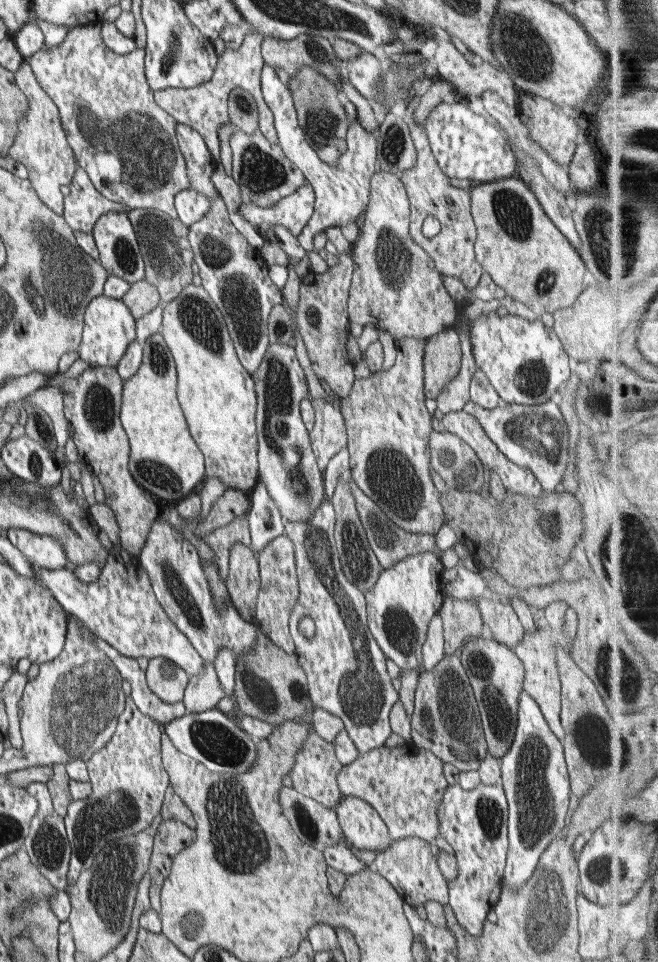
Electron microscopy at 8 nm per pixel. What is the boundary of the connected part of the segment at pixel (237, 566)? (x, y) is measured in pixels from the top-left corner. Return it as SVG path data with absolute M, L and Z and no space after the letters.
M237 541L230 549L230 569L228 577L224 580L227 585L228 596L238 614L246 622L256 623L256 599L261 585L261 576L259 573L259 560L254 557L254 551L250 546L246 546Z

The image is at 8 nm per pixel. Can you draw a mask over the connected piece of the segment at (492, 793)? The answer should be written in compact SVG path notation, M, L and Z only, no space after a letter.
M481 782L474 790L466 790L458 783L449 785L443 794L440 806L438 806L439 834L454 849L456 866L459 867L456 879L448 881L449 905L453 908L460 926L472 936L482 934L486 916L495 907L501 895L501 884L503 883L508 851L507 819L507 798L501 783L484 784Z

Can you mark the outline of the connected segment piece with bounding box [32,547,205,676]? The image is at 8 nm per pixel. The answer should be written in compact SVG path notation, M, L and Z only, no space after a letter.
M122 547L114 548L110 552L106 562L102 566L102 573L96 582L85 583L79 581L75 572L65 567L58 570L48 570L42 567L33 567L37 580L51 591L57 602L64 608L64 611L74 615L81 620L91 632L111 644L120 654L128 658L154 658L164 657L173 661L178 667L184 670L188 676L195 676L203 671L205 660L198 654L192 643L186 638L183 632L164 613L162 606L158 604L155 592L152 590L148 572L138 564L137 555L130 554Z

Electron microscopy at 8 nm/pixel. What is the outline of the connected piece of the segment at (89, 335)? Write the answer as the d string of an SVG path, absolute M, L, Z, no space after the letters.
M103 294L93 298L86 307L79 358L97 367L116 367L130 343L139 340L136 319L122 299Z

